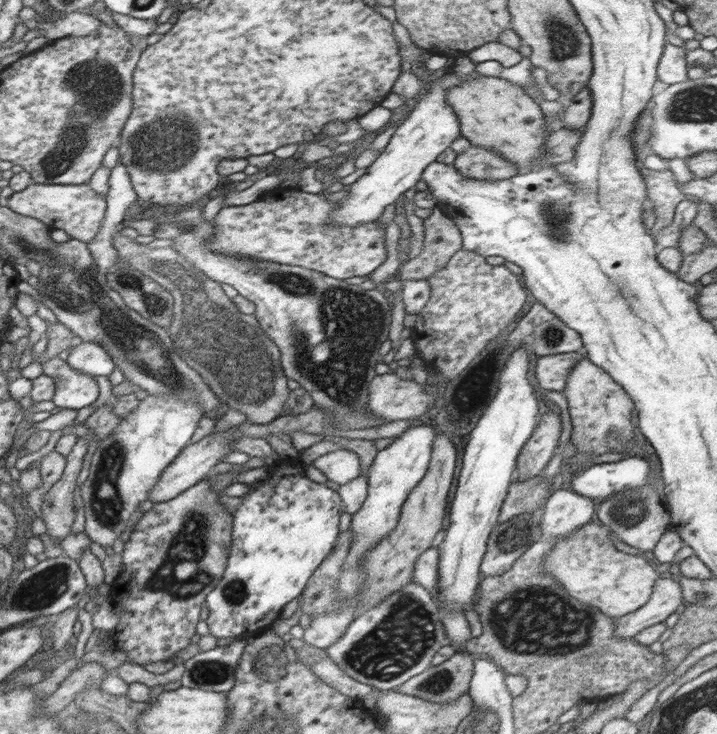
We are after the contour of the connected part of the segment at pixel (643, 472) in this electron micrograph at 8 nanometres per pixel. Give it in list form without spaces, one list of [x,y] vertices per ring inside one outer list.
[[[638,456],[583,467],[571,479],[575,493],[592,500],[604,500],[615,492],[642,488],[651,482],[648,462]]]

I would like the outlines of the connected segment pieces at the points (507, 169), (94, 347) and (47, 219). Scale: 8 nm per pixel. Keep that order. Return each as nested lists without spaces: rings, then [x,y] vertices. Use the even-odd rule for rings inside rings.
[[[483,146],[471,147],[457,155],[453,165],[464,178],[476,180],[506,180],[518,174],[517,168],[499,152]]]
[[[81,342],[70,350],[66,363],[76,371],[100,377],[108,377],[116,369],[112,357],[100,345],[94,342]]]
[[[89,183],[84,184],[40,184],[14,192],[8,200],[8,208],[43,222],[49,228],[59,226],[72,239],[78,239],[88,244],[96,235],[104,218],[106,210],[105,198],[98,194]]]

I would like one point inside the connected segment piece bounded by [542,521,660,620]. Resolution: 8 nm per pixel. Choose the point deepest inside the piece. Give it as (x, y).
(588, 566)

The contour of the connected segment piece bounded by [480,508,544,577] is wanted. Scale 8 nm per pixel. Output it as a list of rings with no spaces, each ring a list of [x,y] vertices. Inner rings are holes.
[[[543,508],[524,512],[492,529],[480,563],[485,577],[506,572],[532,543],[544,538],[539,526],[542,514]]]

